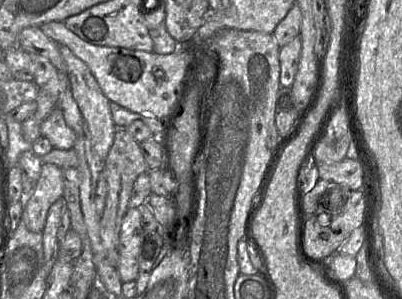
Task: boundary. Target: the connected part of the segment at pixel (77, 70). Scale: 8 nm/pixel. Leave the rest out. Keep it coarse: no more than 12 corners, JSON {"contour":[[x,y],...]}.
{"contour":[[58,46],[72,96],[103,165],[118,129],[88,66]]}

